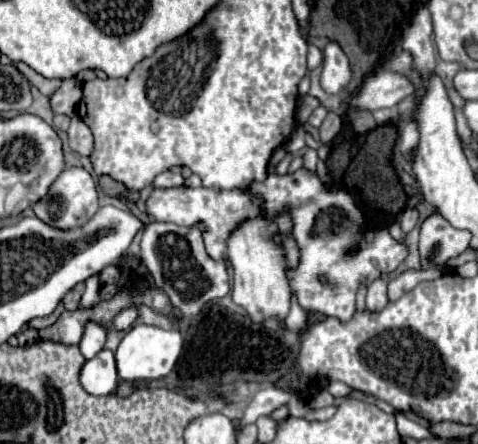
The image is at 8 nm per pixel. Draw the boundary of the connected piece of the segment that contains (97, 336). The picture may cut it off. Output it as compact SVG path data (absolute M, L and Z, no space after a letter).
M87 321L84 334L79 343L79 349L83 357L87 357L87 359L95 357L105 345L105 335L107 335L107 331L99 323Z

